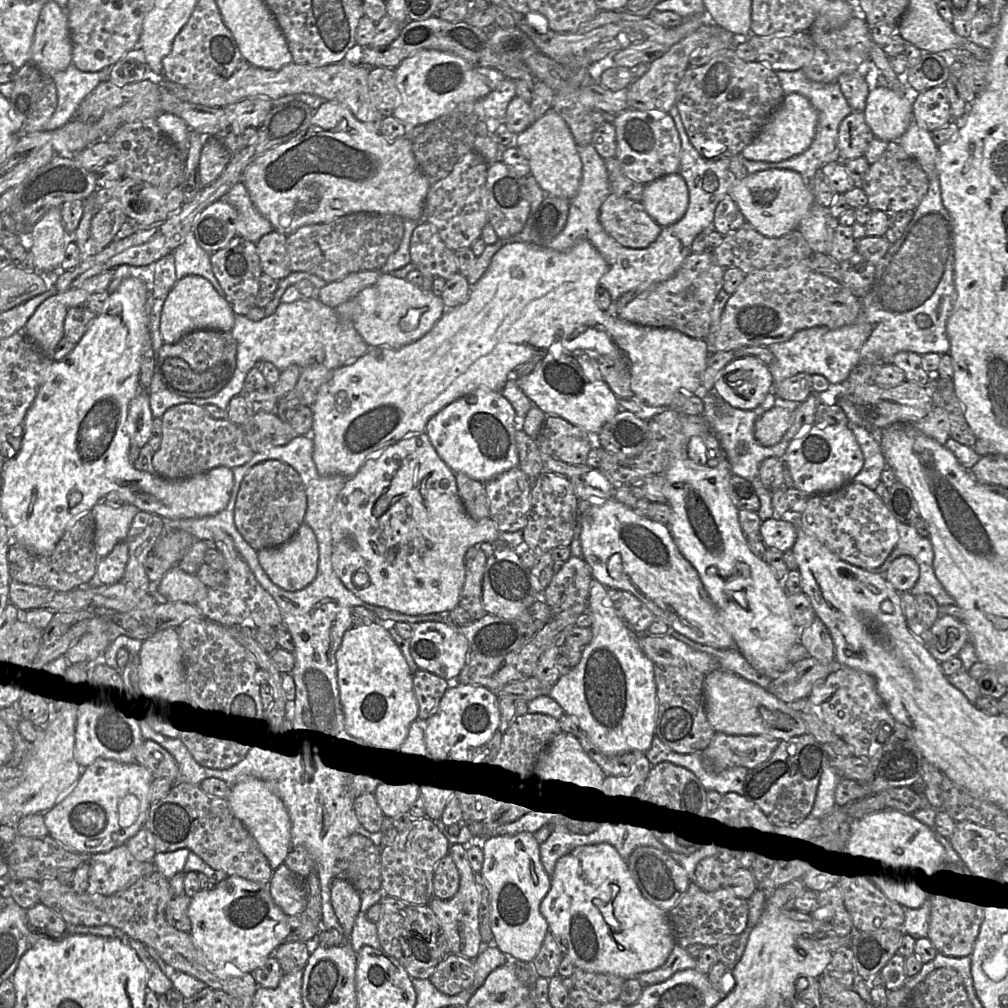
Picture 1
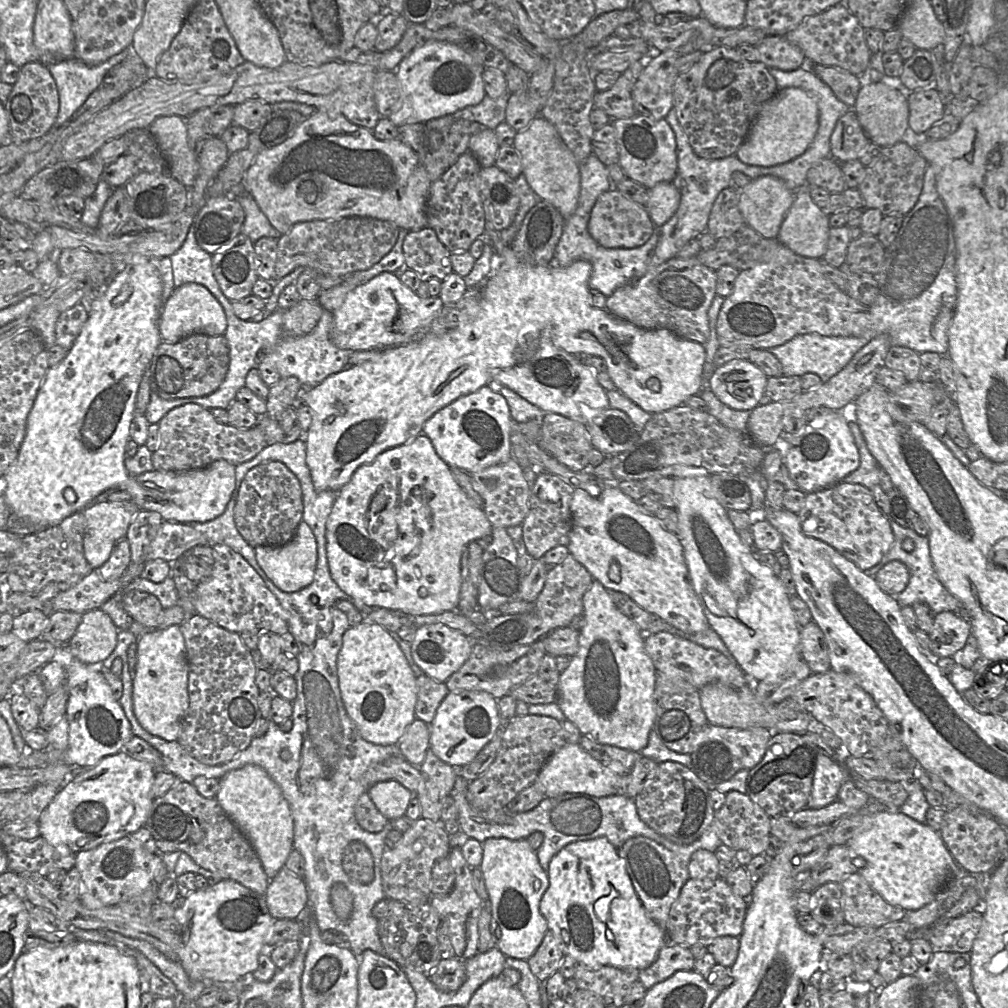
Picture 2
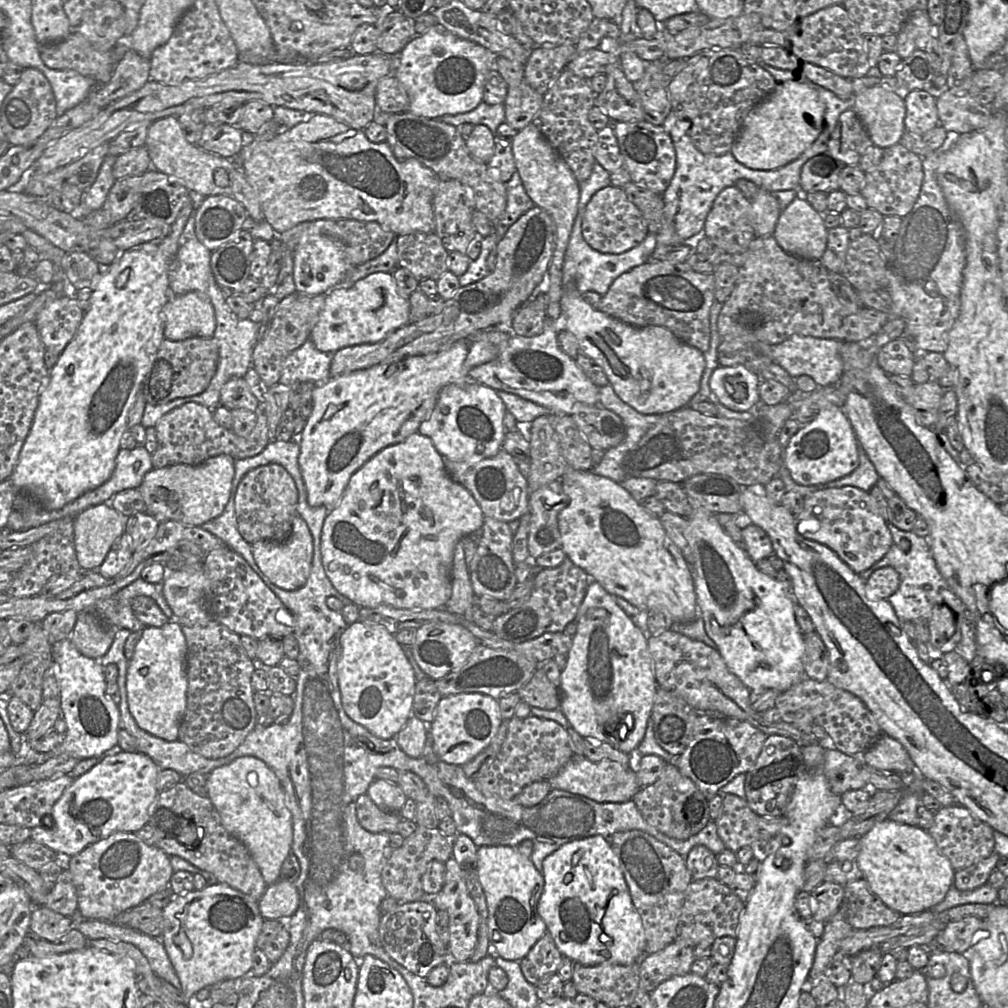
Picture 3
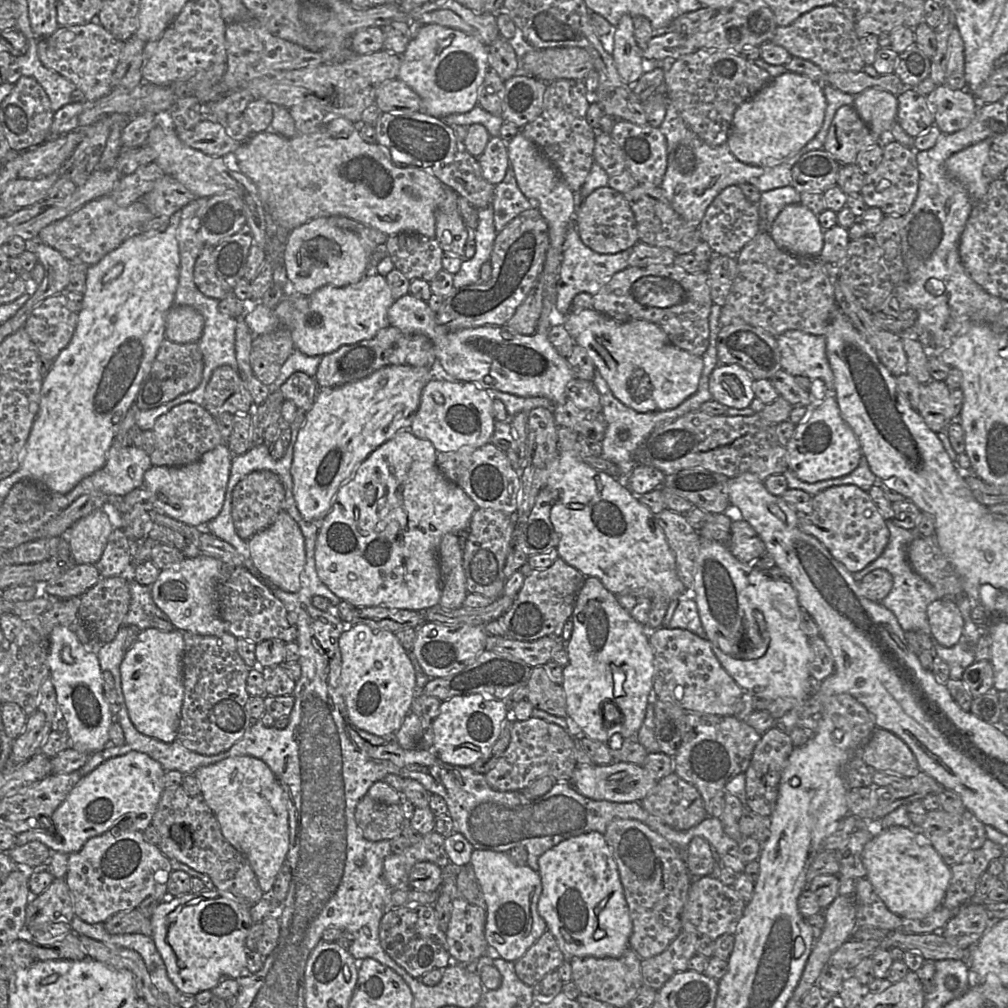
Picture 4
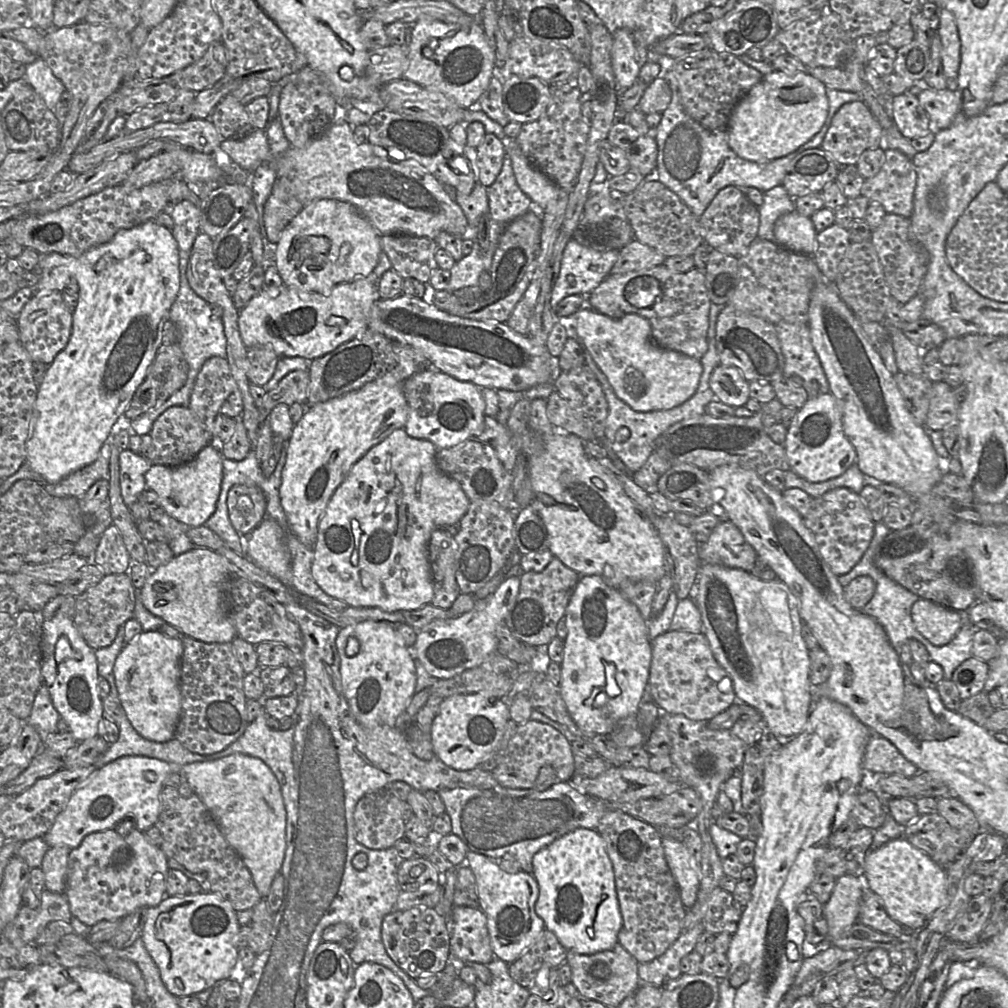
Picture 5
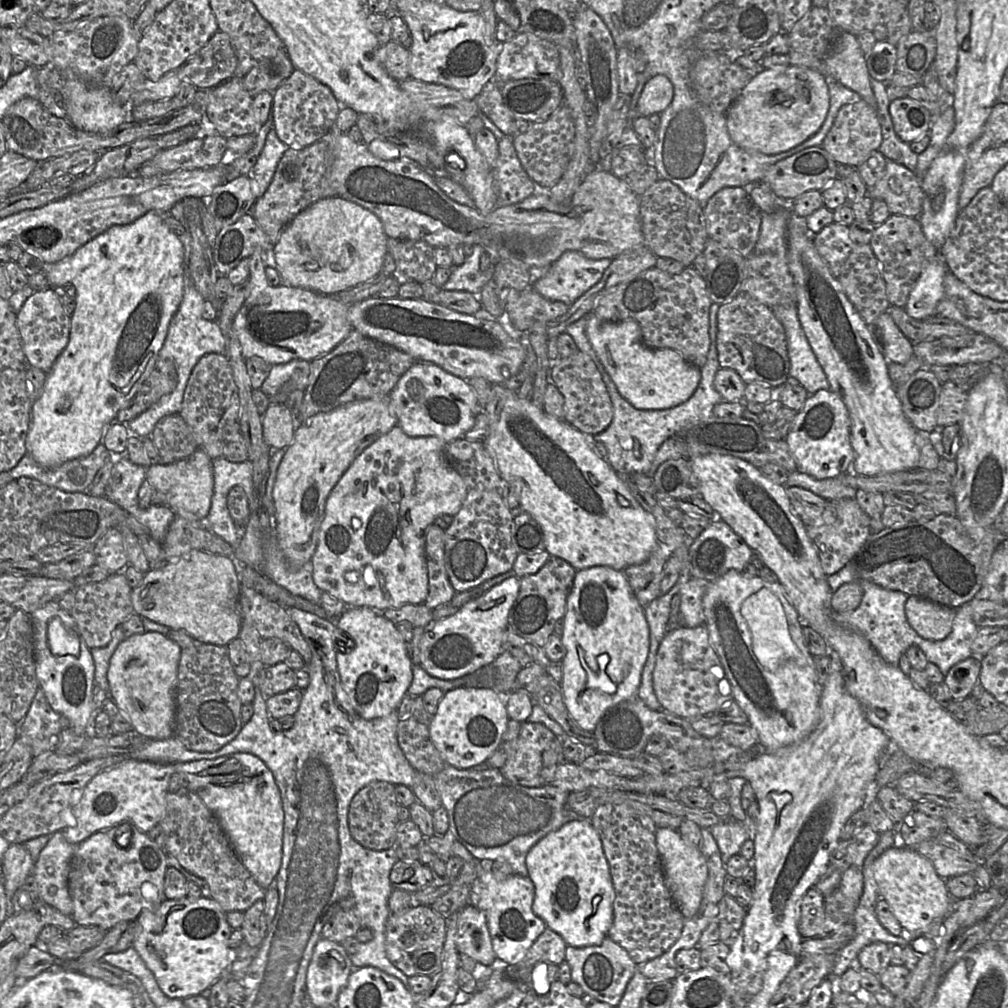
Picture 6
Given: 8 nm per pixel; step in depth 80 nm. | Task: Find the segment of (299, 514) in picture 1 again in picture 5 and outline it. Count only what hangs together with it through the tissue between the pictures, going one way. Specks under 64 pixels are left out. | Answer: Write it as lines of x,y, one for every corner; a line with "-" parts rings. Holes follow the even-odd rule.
232,486
228,492
227,506
232,526
243,536
248,535
267,517
266,497
257,486

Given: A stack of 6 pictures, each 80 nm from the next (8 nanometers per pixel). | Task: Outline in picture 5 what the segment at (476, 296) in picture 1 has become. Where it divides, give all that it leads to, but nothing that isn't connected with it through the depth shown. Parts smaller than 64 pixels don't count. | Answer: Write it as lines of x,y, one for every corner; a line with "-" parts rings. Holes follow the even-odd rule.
589,306
575,313
578,341
591,354
594,362
607,377
615,395
637,412
668,410
681,405
697,390
703,367
700,360
658,346
651,337
648,319
629,314
620,319
605,316
-
393,377
373,380
358,390
305,410
289,439
279,488
289,530
304,545
314,546
326,506
352,466
394,430
404,428
407,416
402,383

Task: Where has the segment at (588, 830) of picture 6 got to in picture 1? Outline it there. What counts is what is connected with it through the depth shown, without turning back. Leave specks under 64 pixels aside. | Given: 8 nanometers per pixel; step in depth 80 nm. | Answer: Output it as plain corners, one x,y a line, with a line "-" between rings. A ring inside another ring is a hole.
608,843
579,846
557,860
553,875
551,876
550,890
540,904
540,913
547,920
549,931
553,934
564,956
569,957
576,968
587,972
613,974
626,979
637,978
641,973
650,972
662,966
676,944
673,930
668,919
668,913
644,898
626,861
620,856
618,851

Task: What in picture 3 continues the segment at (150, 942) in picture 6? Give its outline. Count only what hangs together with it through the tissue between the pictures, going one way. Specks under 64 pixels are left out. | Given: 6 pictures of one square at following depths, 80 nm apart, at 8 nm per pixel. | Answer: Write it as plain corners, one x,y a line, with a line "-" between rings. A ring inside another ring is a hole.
217,883
176,895
162,913
165,930
161,942
188,999
202,988
242,978
252,969
256,940
264,922
258,900

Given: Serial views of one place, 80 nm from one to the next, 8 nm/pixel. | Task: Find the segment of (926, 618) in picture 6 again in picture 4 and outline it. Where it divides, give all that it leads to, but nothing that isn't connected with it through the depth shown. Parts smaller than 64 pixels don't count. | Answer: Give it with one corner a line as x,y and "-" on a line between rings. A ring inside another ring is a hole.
954,600
933,601
926,612
930,636
937,644
950,648
962,641
963,618

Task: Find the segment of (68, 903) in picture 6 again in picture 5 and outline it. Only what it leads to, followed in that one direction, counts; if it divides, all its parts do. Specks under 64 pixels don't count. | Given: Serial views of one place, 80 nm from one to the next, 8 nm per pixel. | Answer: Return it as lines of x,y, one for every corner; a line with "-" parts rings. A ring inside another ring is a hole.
53,846
45,853
40,865
45,876
45,889
65,893
70,850
66,846

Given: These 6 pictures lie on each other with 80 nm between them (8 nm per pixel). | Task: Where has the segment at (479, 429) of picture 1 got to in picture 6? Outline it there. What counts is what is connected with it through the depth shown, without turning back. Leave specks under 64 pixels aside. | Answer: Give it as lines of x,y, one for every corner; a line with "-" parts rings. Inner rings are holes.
415,361
388,395
397,424
410,437
435,436
446,444
464,438
480,412
478,399
469,384
433,363

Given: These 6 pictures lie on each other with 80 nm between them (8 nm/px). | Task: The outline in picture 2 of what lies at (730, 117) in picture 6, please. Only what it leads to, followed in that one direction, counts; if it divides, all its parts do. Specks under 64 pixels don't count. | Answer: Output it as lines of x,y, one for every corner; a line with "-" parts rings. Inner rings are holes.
784,88
763,104
735,155
743,163
752,166
772,167
783,164
806,151
818,128
819,108
815,98
801,88

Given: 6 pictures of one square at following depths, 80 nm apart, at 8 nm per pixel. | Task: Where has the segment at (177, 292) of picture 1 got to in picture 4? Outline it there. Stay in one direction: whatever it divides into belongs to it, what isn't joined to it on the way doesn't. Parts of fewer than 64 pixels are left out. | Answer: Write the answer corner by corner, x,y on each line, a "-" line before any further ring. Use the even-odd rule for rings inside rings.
173,305
166,314
166,339
185,344
197,342
204,328
203,316
193,307

